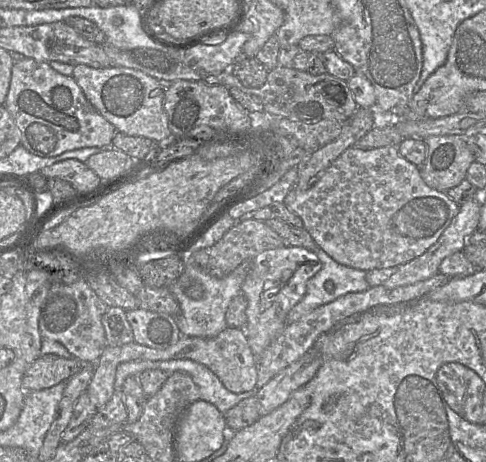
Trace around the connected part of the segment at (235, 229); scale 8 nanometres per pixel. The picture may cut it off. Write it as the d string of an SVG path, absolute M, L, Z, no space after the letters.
M256 219L237 220L238 222L214 245L193 252L193 261L216 278L224 278L246 260L253 260L259 253L281 248L288 244L265 222Z

